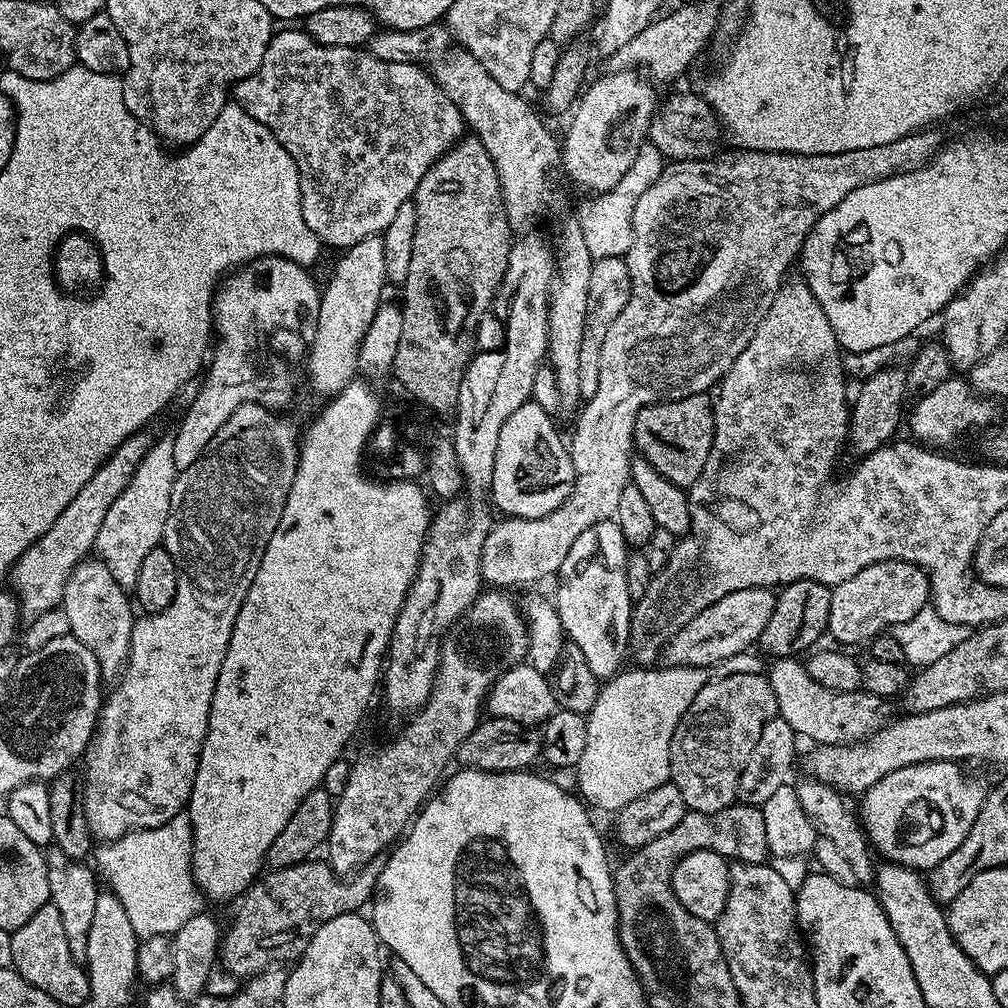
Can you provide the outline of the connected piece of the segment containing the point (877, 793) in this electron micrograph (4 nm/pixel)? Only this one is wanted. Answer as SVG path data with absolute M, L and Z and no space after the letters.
M950 760L906 766L902 770L894 770L894 774L886 774L886 778L874 782L874 786L870 786L867 792L863 793L861 800L864 801L861 802L860 808L858 804L858 815L861 824L864 825L864 835L868 837L869 845L871 845L879 855L880 852L884 855L883 859L887 861L887 863L898 864L902 868L911 868L913 870L930 870L934 866L938 866L938 862L942 862L942 858L947 858L954 850L958 850L958 846L962 846L966 834L970 834L970 826L974 826L974 818L978 818L978 812L982 810L986 788L983 788L978 781L971 780L960 768L963 767L961 767L959 763Z

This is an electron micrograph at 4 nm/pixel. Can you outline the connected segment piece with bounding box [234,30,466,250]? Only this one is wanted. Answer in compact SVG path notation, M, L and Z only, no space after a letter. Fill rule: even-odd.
M297 30L297 32L280 32L277 31L272 37L270 46L266 46L266 54L262 54L262 62L258 66L258 70L254 70L254 74L250 74L246 78L242 78L236 83L234 89L235 103L241 104L245 110L254 117L258 122L262 122L262 126L266 126L270 130L270 134L274 134L274 138L278 138L278 142L286 150L286 154L290 154L290 158L294 158L294 162L298 166L300 171L300 201L302 202L302 218L306 218L306 226L310 226L310 230L314 230L314 234L319 238L321 245L327 246L328 244L332 248L337 250L343 250L354 246L358 242L362 242L362 238L370 238L371 236L381 235L390 226L390 222L394 222L394 216L398 214L398 210L402 207L402 202L412 200L416 194L416 187L418 182L422 182L422 178L426 174L426 170L430 170L430 166L434 166L434 162L444 156L452 148L452 145L457 140L461 139L465 135L466 125L462 114L458 110L458 106L454 106L447 94L445 94L443 88L432 79L431 75L419 64L403 64L402 62L382 62L378 58L374 58L366 50L358 48L335 48L334 46L322 46L318 42L314 42L314 38L310 38L308 33L303 30Z

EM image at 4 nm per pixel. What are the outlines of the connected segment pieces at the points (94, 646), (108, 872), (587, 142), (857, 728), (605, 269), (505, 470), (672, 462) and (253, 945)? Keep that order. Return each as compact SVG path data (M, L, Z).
M85 558L68 575L62 607L66 618L70 618L71 636L78 638L78 642L98 658L101 677L105 681L115 681L123 673L128 653L132 650L134 615L129 593L99 558Z
M181 814L170 818L170 822L166 822L160 828L142 828L128 832L111 843L101 843L95 849L95 860L95 871L103 879L104 876L108 879L107 887L118 898L118 902L122 902L122 910L126 910L130 926L134 926L134 934L138 938L171 937L201 911L202 893L192 873L192 823L188 821L187 815Z
M616 74L613 80L600 80L596 85L585 87L568 124L568 133L562 136L562 168L580 188L591 194L603 194L618 186L622 178L633 171L637 157L641 155L648 139L648 128L658 111L657 89L647 79L632 76L636 74Z
M795 657L773 659L770 683L774 690L779 717L788 722L797 737L810 738L811 743L854 744L864 740L881 727L880 706L882 700L863 690L844 692L822 686L810 678L807 667Z
M615 256L595 261L590 270L586 322L582 326L582 346L578 350L578 390L585 401L594 398L594 393L598 391L598 366L602 362L602 342L606 342L606 330L614 326L614 318L622 314L629 298L627 259Z
M529 402L522 405L517 412L502 426L502 434L498 436L498 454L494 454L494 478L490 489L490 500L497 509L501 508L505 517L517 516L523 520L542 518L566 503L572 493L572 453L569 445L556 433L552 425L554 416L542 410L538 404Z
M701 394L681 400L663 400L660 404L646 406L634 422L634 448L637 453L677 488L691 488L702 474L706 458L710 458L710 446L714 442L716 413L711 399Z
M309 858L303 860L301 864L271 869L267 873L268 877L265 875L257 879L252 887L239 897L240 909L236 912L236 921L223 933L218 953L222 964L224 960L226 971L233 972L236 976L244 976L243 978L251 978L259 976L261 972L269 971L273 966L284 966L280 964L295 962L306 950L310 938L314 938L314 934L326 921L330 918L338 918L347 912L363 909L363 904L365 903L365 907L373 899L381 870L379 863L366 864L351 878L345 878L336 875L331 864L323 859L320 859L321 861L316 859Z

